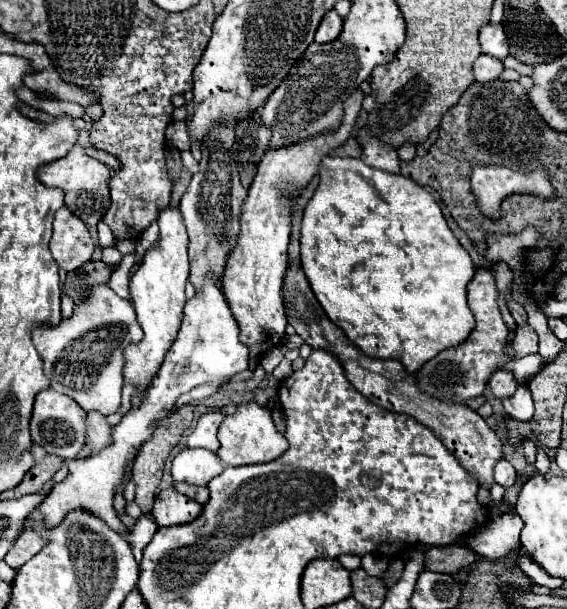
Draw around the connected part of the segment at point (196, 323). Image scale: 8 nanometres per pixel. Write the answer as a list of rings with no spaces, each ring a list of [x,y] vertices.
[[[208,274],[202,288],[186,300],[184,318],[174,346],[168,350],[162,368],[154,376],[140,408],[132,408],[118,426],[114,426],[114,444],[102,450],[98,456],[90,456],[88,460],[70,460],[68,476],[52,488],[46,500],[38,506],[48,526],[58,524],[70,510],[84,508],[100,516],[114,532],[120,536],[128,536],[128,528],[120,522],[118,514],[112,506],[112,496],[116,486],[122,482],[124,466],[132,458],[132,450],[140,448],[156,428],[156,422],[170,414],[170,408],[176,400],[190,392],[196,386],[212,384],[222,388],[230,382],[230,378],[248,368],[248,348],[238,338],[238,324],[224,300],[224,294],[218,286],[220,278],[216,274]]]

